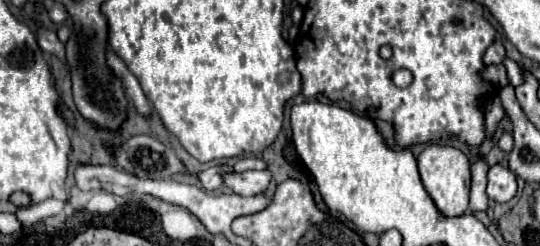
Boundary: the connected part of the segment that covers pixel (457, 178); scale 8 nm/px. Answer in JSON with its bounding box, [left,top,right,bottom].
[418,145,470,217]

